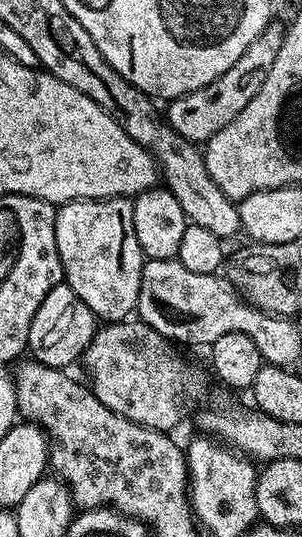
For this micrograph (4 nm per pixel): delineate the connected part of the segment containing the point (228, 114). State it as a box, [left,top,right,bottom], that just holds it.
[164,23,286,143]

